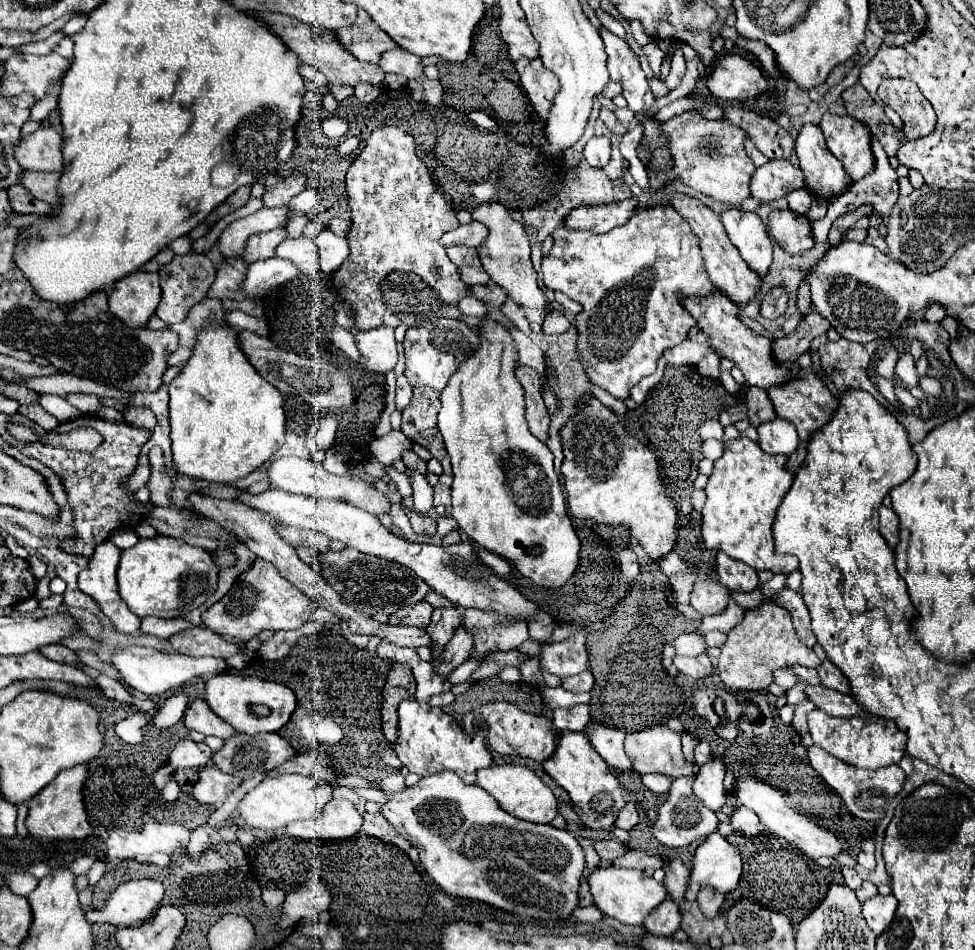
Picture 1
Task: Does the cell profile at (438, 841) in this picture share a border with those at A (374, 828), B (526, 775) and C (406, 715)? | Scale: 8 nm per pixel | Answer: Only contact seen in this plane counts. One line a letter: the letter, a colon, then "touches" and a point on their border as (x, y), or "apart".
A: touches (396, 829)
B: touches (507, 811)
C: touches (450, 771)

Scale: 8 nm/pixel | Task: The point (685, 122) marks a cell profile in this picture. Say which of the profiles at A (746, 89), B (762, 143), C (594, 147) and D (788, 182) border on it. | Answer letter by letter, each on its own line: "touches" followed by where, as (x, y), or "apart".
A: apart
B: touches (738, 126)
C: apart
D: touches (750, 180)

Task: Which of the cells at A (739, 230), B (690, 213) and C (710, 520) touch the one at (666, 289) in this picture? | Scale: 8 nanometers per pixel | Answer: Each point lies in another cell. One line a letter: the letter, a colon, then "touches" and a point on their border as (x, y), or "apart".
A: apart
B: touches (699, 244)
C: apart

